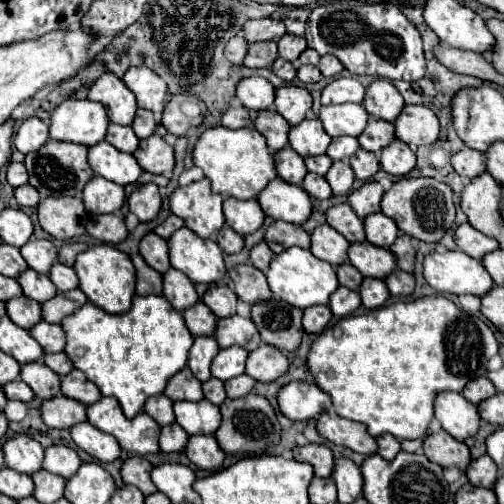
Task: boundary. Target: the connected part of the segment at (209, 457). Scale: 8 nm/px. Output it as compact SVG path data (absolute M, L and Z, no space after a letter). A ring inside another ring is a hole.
M193 435L185 449L191 463L195 463L199 469L215 471L223 465L225 453L221 451L217 439L213 435Z

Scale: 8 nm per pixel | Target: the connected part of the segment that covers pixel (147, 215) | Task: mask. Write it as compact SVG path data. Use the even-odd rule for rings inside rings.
M147 183L135 189L129 197L129 211L139 217L139 221L153 221L161 211L161 195L157 185Z

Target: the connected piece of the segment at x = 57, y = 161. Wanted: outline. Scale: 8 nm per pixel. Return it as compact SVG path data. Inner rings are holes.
M49 139L39 151L29 153L27 159L25 159L25 167L29 171L29 183L41 193L43 199L51 197L51 195L53 197L59 197L59 195L81 197L83 187L95 175L93 169L89 169L87 153L89 153L89 147L85 147L85 145Z

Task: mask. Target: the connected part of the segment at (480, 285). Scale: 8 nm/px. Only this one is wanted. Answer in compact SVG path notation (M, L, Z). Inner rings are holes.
M463 251L429 253L423 263L423 275L425 281L439 293L471 293L483 297L493 289L493 279L483 263Z

